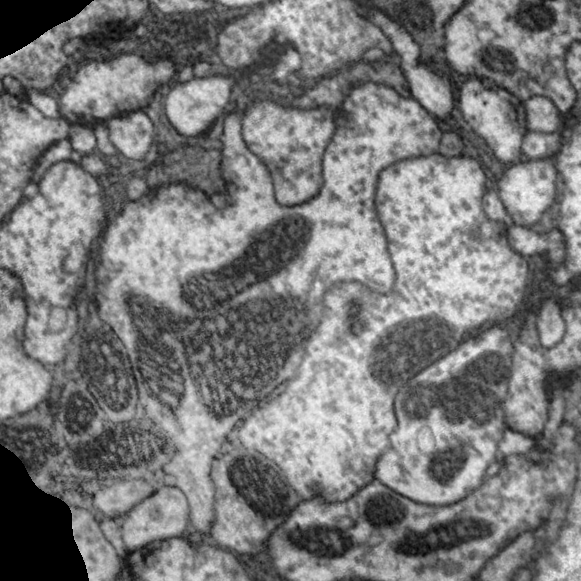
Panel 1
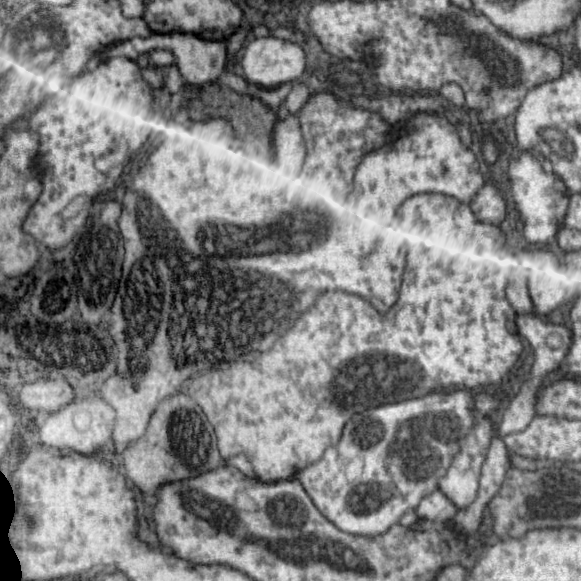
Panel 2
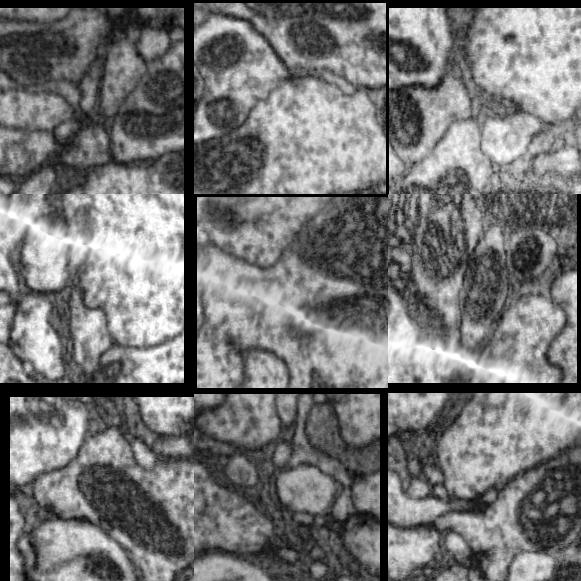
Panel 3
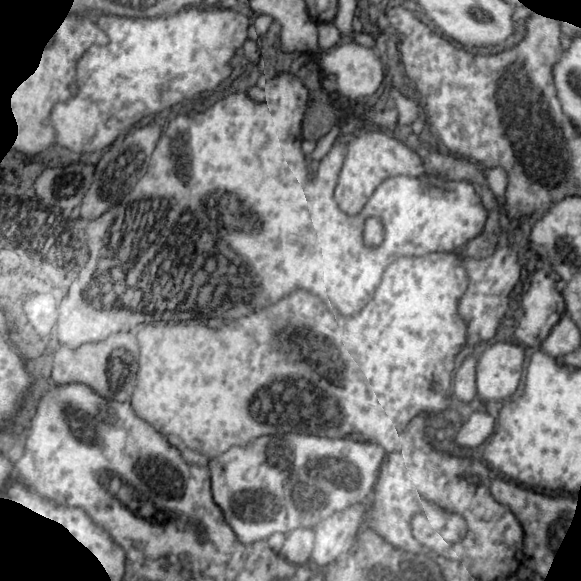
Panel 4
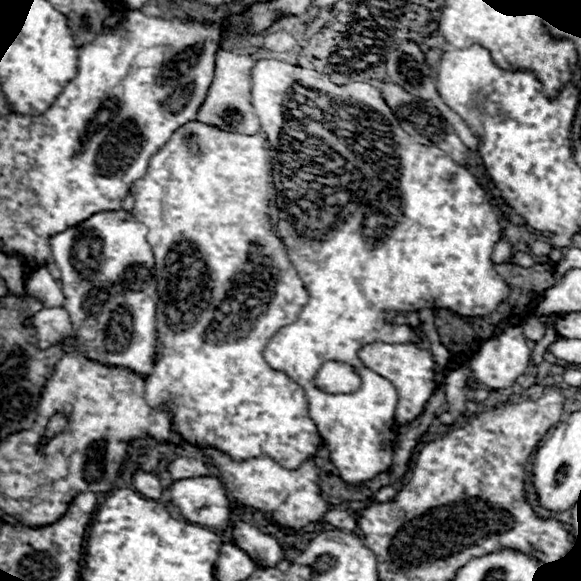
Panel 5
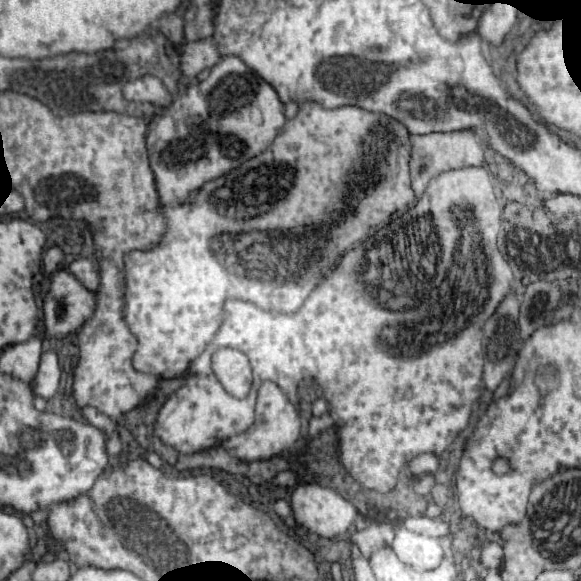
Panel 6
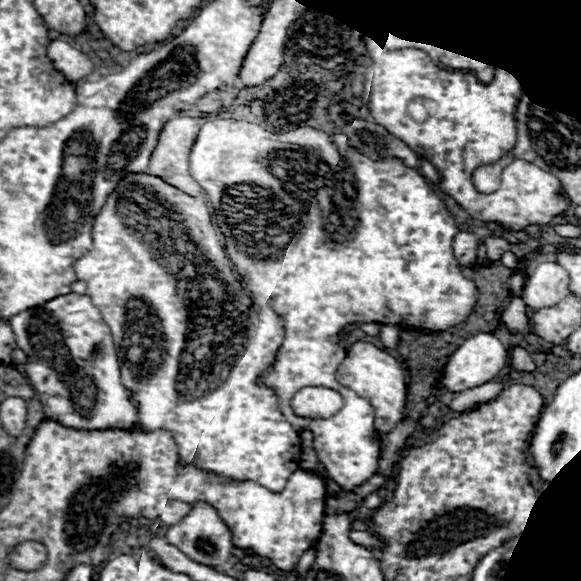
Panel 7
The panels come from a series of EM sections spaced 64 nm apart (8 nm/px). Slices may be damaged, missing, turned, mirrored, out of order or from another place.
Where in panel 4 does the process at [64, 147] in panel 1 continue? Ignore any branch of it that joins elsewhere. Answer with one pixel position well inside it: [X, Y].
[283, 2]

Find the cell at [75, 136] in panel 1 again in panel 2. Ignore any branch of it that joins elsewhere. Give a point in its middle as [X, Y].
[161, 57]

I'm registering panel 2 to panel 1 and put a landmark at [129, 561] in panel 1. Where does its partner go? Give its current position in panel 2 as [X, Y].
[38, 456]

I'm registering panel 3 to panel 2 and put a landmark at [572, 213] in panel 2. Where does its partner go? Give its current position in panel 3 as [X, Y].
[5, 323]

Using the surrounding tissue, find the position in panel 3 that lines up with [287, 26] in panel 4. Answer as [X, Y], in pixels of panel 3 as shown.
[394, 496]

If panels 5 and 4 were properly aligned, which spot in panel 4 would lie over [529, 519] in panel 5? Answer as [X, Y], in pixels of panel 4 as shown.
[514, 42]

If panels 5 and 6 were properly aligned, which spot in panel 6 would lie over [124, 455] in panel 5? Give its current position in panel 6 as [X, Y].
[69, 213]

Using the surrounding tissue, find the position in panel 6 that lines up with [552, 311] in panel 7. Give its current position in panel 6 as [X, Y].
[397, 566]

